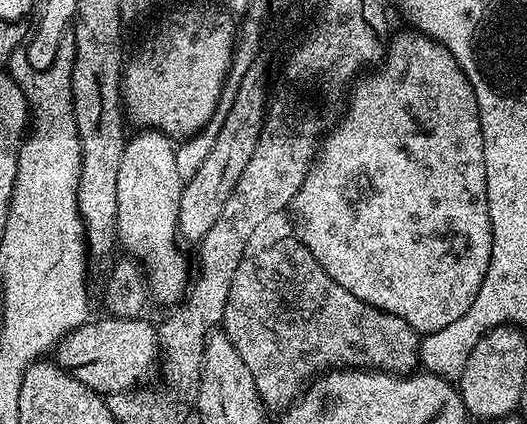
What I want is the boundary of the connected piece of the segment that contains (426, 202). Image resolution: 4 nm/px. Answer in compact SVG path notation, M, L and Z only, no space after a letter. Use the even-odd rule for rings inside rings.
M423 32L400 33L391 38L392 46L387 46L386 56L382 67L369 72L360 89L357 89L356 100L352 105L352 114L344 125L335 132L325 136L322 148L312 168L304 181L304 185L293 199L290 213L296 216L295 236L318 259L318 263L350 295L358 295L375 309L390 315L398 315L414 331L427 335L438 331L442 327L450 327L454 319L462 319L466 311L470 311L470 303L478 295L478 287L482 287L482 279L488 270L490 255L492 254L492 224L488 210L488 196L486 195L486 159L484 158L484 140L482 139L482 123L478 111L478 99L454 55L440 42Z

